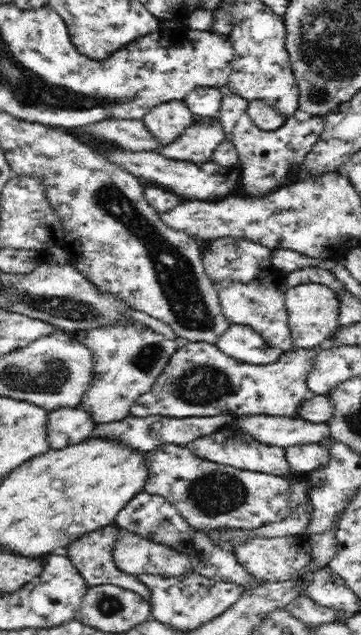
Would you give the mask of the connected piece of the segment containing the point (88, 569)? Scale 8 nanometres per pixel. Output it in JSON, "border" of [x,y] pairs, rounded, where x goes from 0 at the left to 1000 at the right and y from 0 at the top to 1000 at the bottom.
{"border":[[[305,827],[294,833],[271,833],[260,839],[227,843],[222,849],[208,849],[183,861],[186,879],[197,888],[216,898],[222,910],[233,915],[233,923],[260,926],[271,921],[307,920],[366,931],[399,942],[399,946],[416,950],[418,929],[391,917],[380,906],[338,899],[321,890],[313,876],[321,827]]]}

